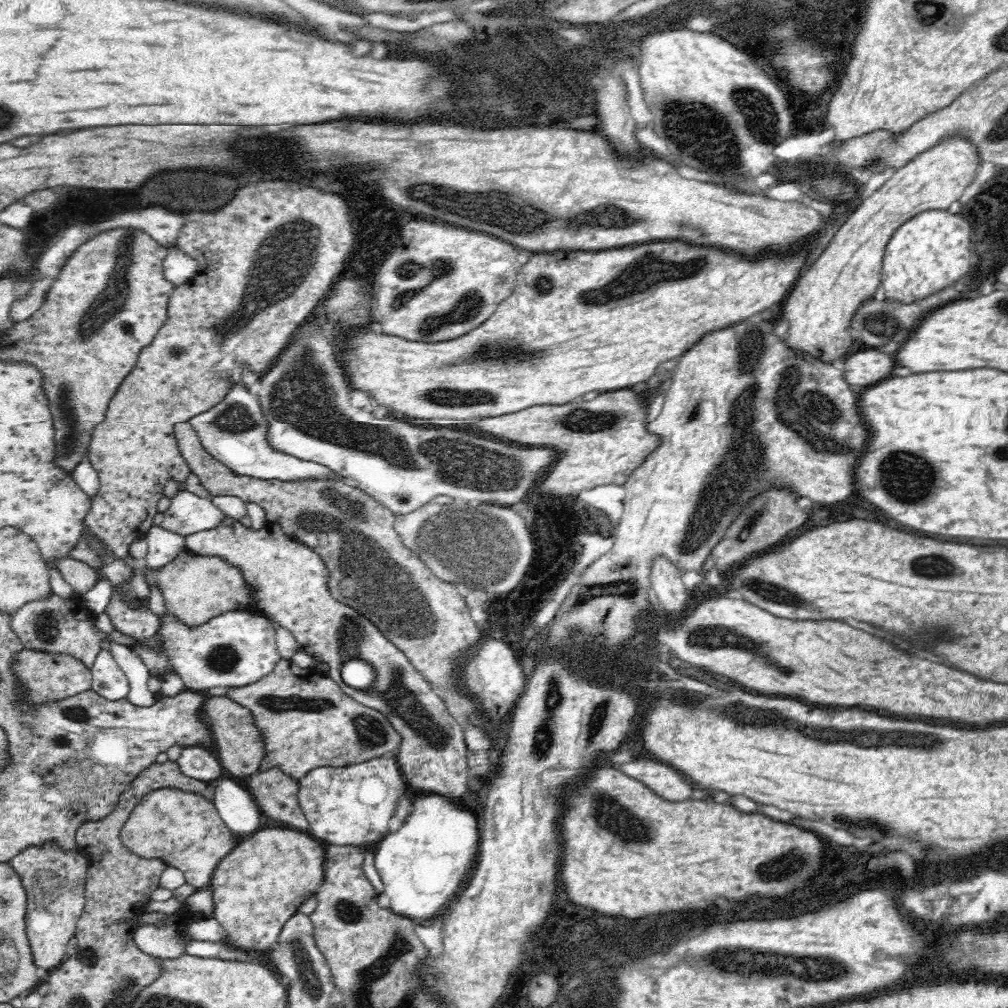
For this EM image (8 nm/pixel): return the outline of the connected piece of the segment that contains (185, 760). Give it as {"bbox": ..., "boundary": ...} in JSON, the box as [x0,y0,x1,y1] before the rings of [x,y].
{"bbox":[176,746,222,782],"boundary":[[[200,746],[184,748],[182,756],[176,762],[188,778],[208,782],[208,780],[218,780],[222,774],[222,762],[218,760],[218,756]]]}

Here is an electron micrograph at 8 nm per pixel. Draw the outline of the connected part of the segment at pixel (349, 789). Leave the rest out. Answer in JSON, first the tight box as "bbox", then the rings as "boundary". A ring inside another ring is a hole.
{"bbox":[298,756,412,848],"boundary":[[[394,756],[340,768],[322,766],[300,778],[298,786],[298,802],[308,820],[308,832],[324,844],[356,848],[378,844],[388,834],[388,820],[396,810],[396,802],[400,802],[402,794],[412,792]]]}

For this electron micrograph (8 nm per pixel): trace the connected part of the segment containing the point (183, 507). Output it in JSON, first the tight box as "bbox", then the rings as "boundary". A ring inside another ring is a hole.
{"bbox":[160,488,228,536],"boundary":[[[180,488],[180,494],[170,500],[170,508],[166,510],[160,528],[182,534],[182,536],[192,536],[196,532],[208,532],[220,526],[228,514],[224,514],[212,500],[198,498],[186,488]]]}

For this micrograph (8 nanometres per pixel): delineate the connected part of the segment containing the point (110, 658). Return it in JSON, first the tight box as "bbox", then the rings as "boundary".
{"bbox":[90,648,130,700],"boundary":[[[100,648],[90,672],[92,672],[92,690],[104,696],[106,700],[124,700],[128,696],[130,680],[116,662],[112,652]]]}

